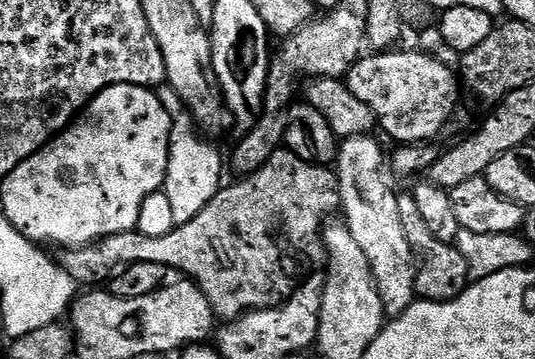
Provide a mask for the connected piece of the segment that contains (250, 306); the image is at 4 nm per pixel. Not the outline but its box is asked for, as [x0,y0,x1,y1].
[57,146,341,322]

